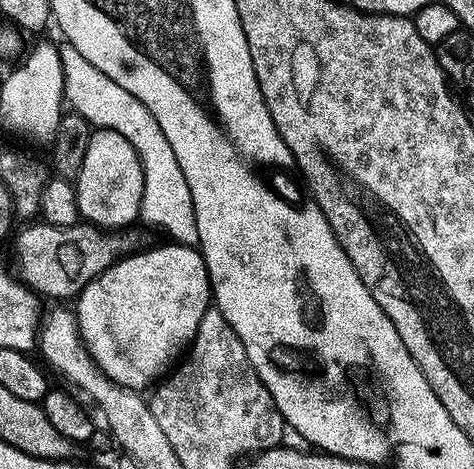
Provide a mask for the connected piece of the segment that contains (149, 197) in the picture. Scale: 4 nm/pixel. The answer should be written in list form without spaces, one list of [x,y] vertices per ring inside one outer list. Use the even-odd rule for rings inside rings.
[[[67,42],[60,45],[63,74],[65,75],[65,100],[74,113],[80,115],[94,129],[106,128],[112,132],[123,134],[141,159],[145,171],[145,189],[139,213],[140,223],[149,228],[158,228],[170,236],[170,241],[178,245],[200,245],[199,226],[195,214],[195,202],[191,198],[191,186],[187,186],[187,178],[183,174],[183,166],[179,166],[179,158],[175,158],[175,150],[171,150],[171,142],[167,142],[167,134],[155,122],[151,110],[139,102],[131,94],[123,90],[123,86],[115,86],[103,70],[95,70],[75,46]]]

